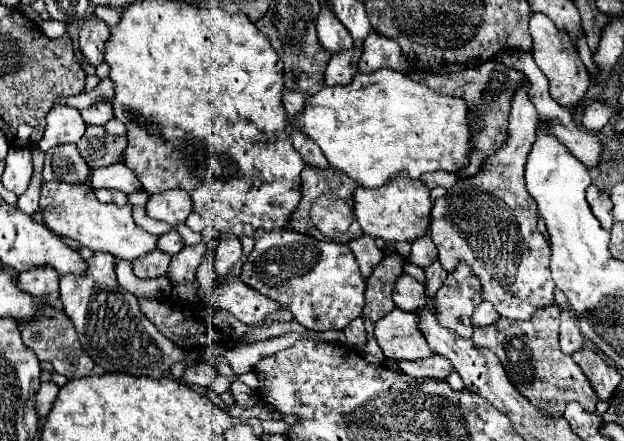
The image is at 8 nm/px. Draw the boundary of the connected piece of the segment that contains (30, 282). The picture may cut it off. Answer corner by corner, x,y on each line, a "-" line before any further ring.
32,268
26,272
18,274
18,284
22,284
24,292
30,292
30,296
50,296
50,300
56,302
56,306
60,306
60,298
58,298
58,274
50,268

